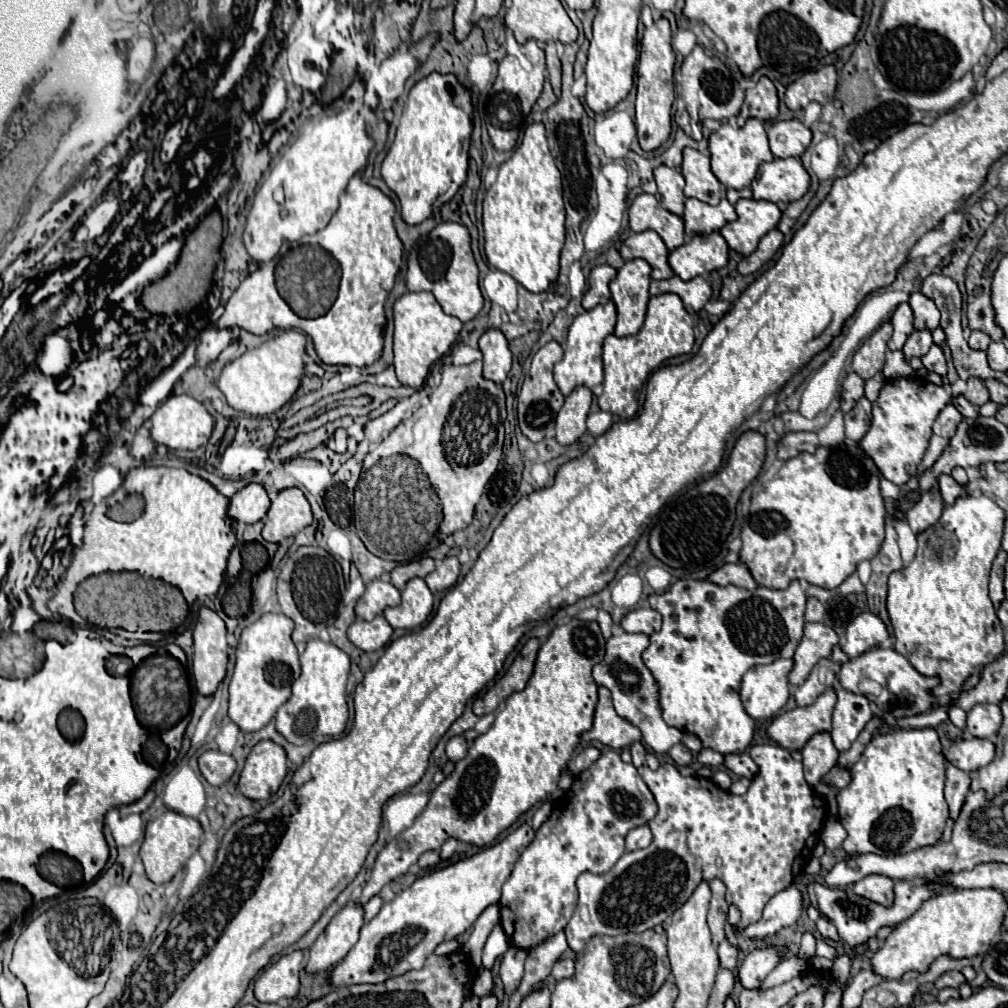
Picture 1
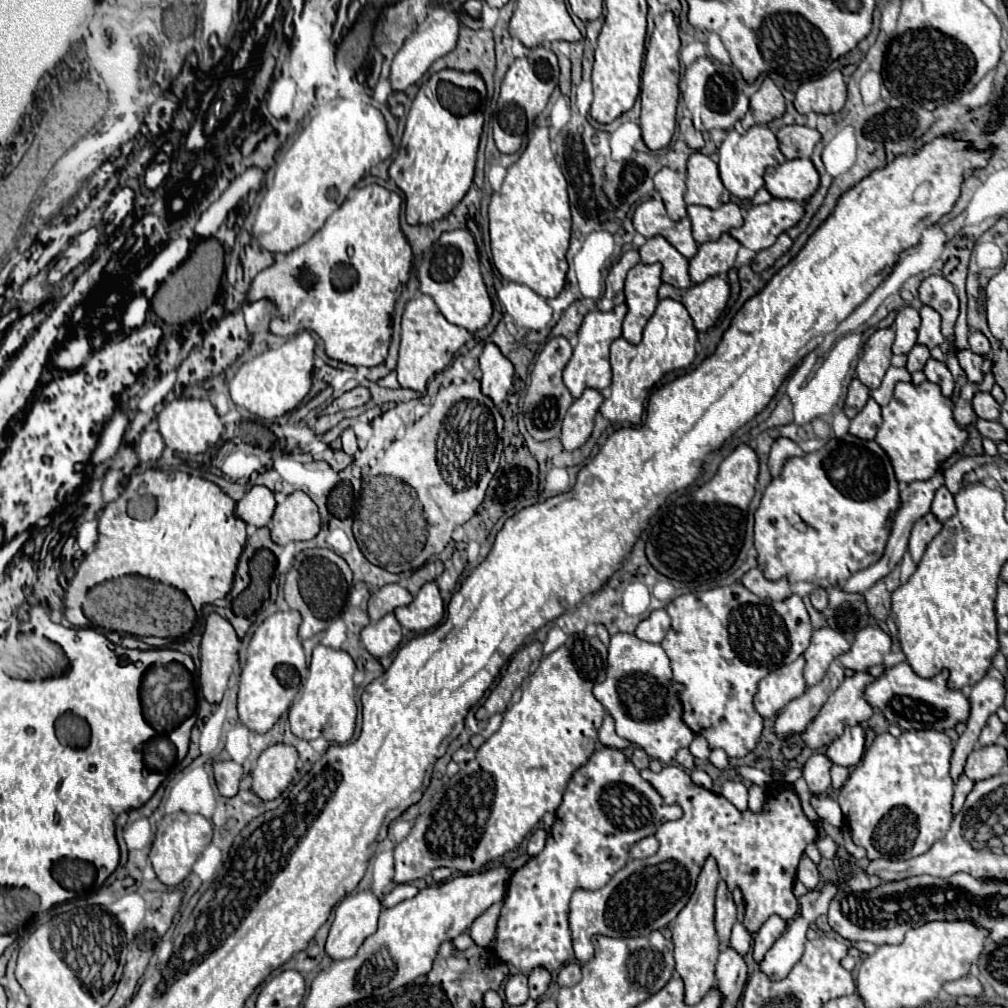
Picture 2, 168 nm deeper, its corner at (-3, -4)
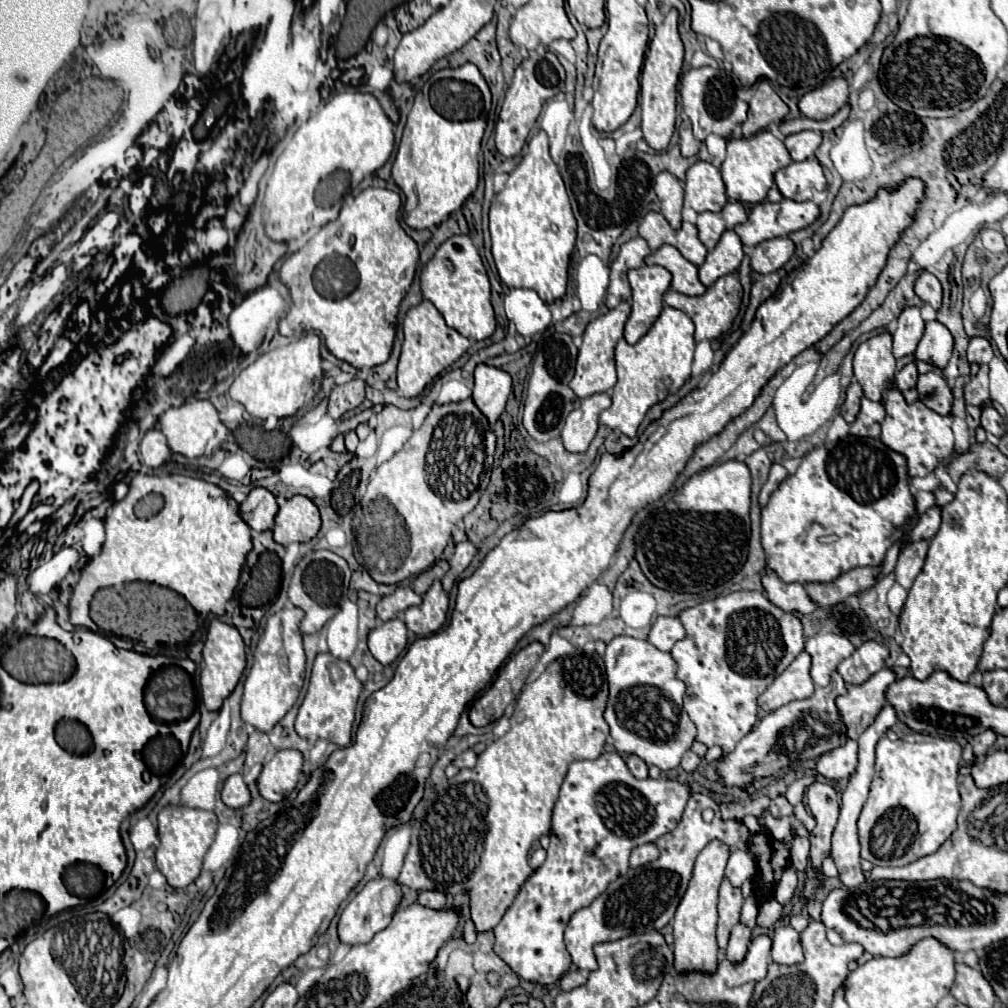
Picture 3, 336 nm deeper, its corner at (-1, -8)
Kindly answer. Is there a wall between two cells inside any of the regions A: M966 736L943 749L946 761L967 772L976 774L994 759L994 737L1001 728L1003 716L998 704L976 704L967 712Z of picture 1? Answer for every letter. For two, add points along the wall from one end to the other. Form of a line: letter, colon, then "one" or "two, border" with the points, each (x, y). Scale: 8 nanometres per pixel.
A: two, border (966, 734), (968, 733), (976, 737), (993, 738)

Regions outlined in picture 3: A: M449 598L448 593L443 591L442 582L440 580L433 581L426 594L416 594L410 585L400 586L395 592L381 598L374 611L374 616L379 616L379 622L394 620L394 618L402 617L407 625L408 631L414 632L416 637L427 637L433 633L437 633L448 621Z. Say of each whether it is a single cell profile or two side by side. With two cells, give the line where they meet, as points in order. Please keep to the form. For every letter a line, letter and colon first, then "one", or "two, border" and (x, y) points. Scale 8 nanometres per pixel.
A: two, border (422, 595), (419, 603), (411, 605), (401, 615)

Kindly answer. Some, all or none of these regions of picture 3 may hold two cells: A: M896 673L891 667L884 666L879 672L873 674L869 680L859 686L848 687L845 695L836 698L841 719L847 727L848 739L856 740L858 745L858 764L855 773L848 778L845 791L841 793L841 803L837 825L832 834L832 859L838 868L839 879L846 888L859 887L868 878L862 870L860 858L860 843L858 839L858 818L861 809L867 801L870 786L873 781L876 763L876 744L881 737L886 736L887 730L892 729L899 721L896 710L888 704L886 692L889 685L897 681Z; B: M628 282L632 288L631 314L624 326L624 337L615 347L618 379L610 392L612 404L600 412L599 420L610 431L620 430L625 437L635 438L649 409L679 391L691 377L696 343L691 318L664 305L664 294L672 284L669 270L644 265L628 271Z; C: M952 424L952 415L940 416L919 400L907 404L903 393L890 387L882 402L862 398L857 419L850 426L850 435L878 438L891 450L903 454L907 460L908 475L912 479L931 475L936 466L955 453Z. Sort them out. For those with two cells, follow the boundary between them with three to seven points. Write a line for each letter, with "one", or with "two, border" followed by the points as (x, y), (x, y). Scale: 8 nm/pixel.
A: two, border (887, 704), (876, 714), (872, 722), (858, 736), (857, 740)
B: two, border (664, 305), (660, 314), (637, 341), (629, 343), (624, 337)
C: two, border (882, 402), (885, 414), (880, 423), (880, 438)

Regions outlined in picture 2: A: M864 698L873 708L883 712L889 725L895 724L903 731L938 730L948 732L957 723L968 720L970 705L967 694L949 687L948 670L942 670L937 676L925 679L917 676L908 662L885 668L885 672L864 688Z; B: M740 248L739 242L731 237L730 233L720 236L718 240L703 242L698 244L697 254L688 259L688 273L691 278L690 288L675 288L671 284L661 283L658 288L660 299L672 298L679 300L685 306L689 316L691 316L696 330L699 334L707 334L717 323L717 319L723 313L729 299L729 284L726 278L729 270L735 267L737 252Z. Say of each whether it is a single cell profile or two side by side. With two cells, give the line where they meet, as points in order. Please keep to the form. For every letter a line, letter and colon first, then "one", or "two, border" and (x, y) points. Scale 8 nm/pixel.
A: one
B: two, border (725, 276), (723, 274), (713, 275), (692, 284)

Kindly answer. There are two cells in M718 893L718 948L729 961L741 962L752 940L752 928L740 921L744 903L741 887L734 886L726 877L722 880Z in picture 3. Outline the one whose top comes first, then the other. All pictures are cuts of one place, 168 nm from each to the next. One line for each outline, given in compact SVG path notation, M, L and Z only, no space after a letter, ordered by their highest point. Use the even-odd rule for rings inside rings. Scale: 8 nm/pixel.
M726 877L718 890L718 927L716 940L718 948L725 953L730 940L731 929L740 921L744 897L741 887L734 886Z
M739 921L735 927L731 929L730 940L724 956L731 962L741 962L745 958L749 944L752 940L752 928Z

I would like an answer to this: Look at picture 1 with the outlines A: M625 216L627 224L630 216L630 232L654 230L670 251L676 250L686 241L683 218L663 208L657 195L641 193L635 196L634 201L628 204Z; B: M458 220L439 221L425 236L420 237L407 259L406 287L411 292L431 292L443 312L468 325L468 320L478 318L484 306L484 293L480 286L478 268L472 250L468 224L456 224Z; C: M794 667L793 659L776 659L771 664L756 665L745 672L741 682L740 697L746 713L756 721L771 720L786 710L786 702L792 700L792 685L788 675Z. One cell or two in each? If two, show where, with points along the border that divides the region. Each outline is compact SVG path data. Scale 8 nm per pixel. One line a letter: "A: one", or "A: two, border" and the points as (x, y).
A: one
B: one
C: one

